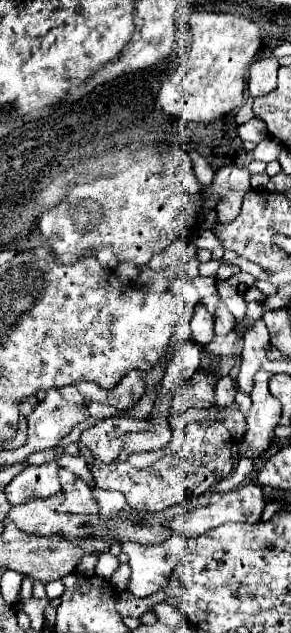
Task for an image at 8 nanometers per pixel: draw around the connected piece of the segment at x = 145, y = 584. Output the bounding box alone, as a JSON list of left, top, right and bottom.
[122,535,184,597]

